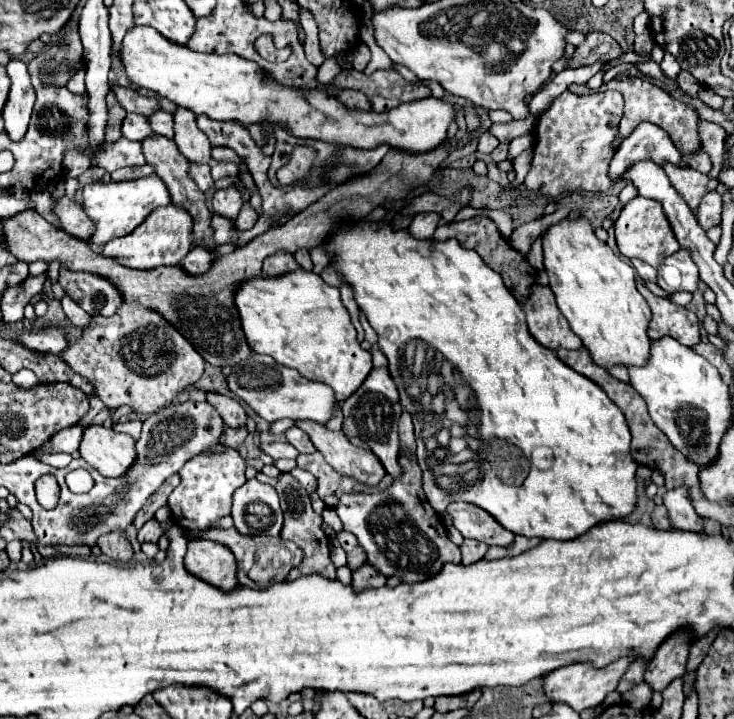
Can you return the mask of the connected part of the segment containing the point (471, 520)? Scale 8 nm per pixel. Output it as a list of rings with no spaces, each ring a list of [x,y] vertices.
[[[451,503],[447,507],[453,525],[465,539],[477,539],[487,545],[499,545],[499,547],[511,547],[515,541],[515,535],[505,531],[487,511],[473,507],[469,503]]]

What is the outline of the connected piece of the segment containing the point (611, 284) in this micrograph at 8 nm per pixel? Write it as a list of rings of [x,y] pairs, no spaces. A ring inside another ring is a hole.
[[[583,217],[575,221],[563,219],[561,223],[553,225],[547,233],[543,233],[541,239],[543,239],[545,269],[547,269],[549,285],[555,293],[557,305],[561,313],[565,315],[565,319],[569,321],[573,333],[589,349],[593,363],[603,369],[611,369],[615,365],[623,365],[623,367],[645,365],[649,359],[649,351],[651,351],[651,339],[647,335],[649,321],[651,321],[651,309],[635,287],[635,269],[627,261],[617,257],[603,241],[599,241],[589,221]]]

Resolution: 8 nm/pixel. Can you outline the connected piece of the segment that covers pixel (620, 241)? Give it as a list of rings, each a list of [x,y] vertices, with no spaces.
[[[635,197],[623,207],[619,219],[615,221],[615,239],[623,257],[641,259],[651,267],[659,267],[665,257],[679,251],[679,243],[669,227],[669,221],[665,219],[661,203],[645,197]]]

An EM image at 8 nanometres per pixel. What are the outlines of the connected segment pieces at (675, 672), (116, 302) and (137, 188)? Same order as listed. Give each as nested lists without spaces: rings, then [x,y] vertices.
[[[677,633],[669,641],[665,641],[659,649],[655,659],[647,665],[643,681],[653,691],[663,691],[673,679],[685,675],[685,663],[689,657],[689,635]]]
[[[61,269],[59,283],[65,293],[89,315],[113,315],[123,305],[123,295],[109,279],[95,273],[75,273]]]
[[[157,173],[143,177],[143,179],[135,179],[135,181],[123,181],[123,183],[109,183],[109,185],[105,185],[101,181],[89,183],[83,191],[83,199],[85,199],[83,201],[85,213],[97,225],[97,231],[89,243],[97,245],[97,247],[103,247],[107,241],[111,241],[115,237],[129,235],[135,227],[139,227],[145,221],[145,215],[149,215],[157,207],[171,203],[169,189]]]

